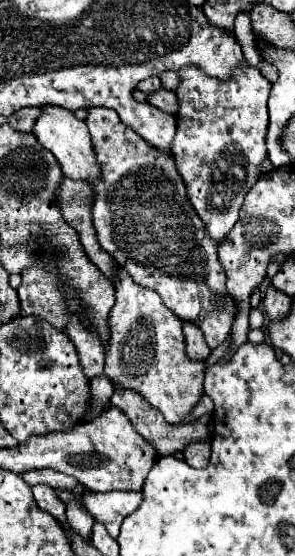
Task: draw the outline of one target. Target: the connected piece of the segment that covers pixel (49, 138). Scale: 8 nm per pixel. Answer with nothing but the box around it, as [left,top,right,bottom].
[33,107,101,181]

